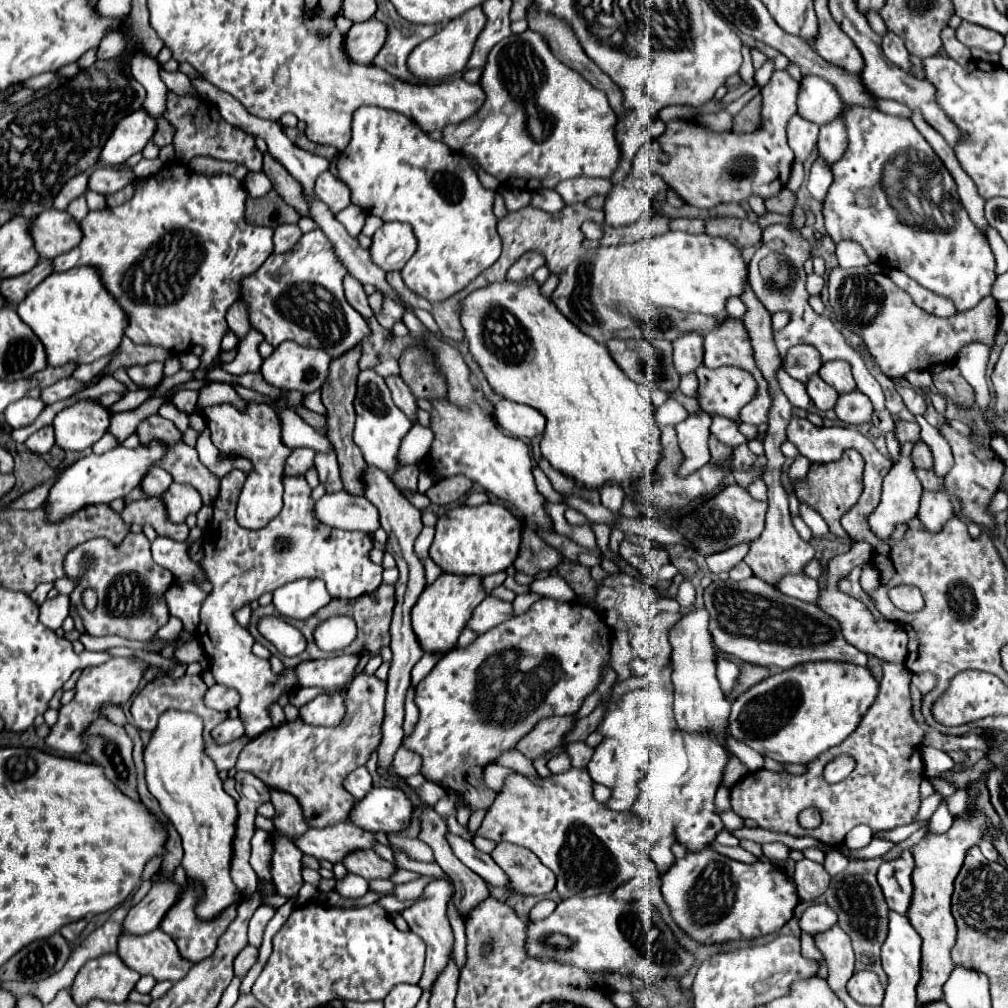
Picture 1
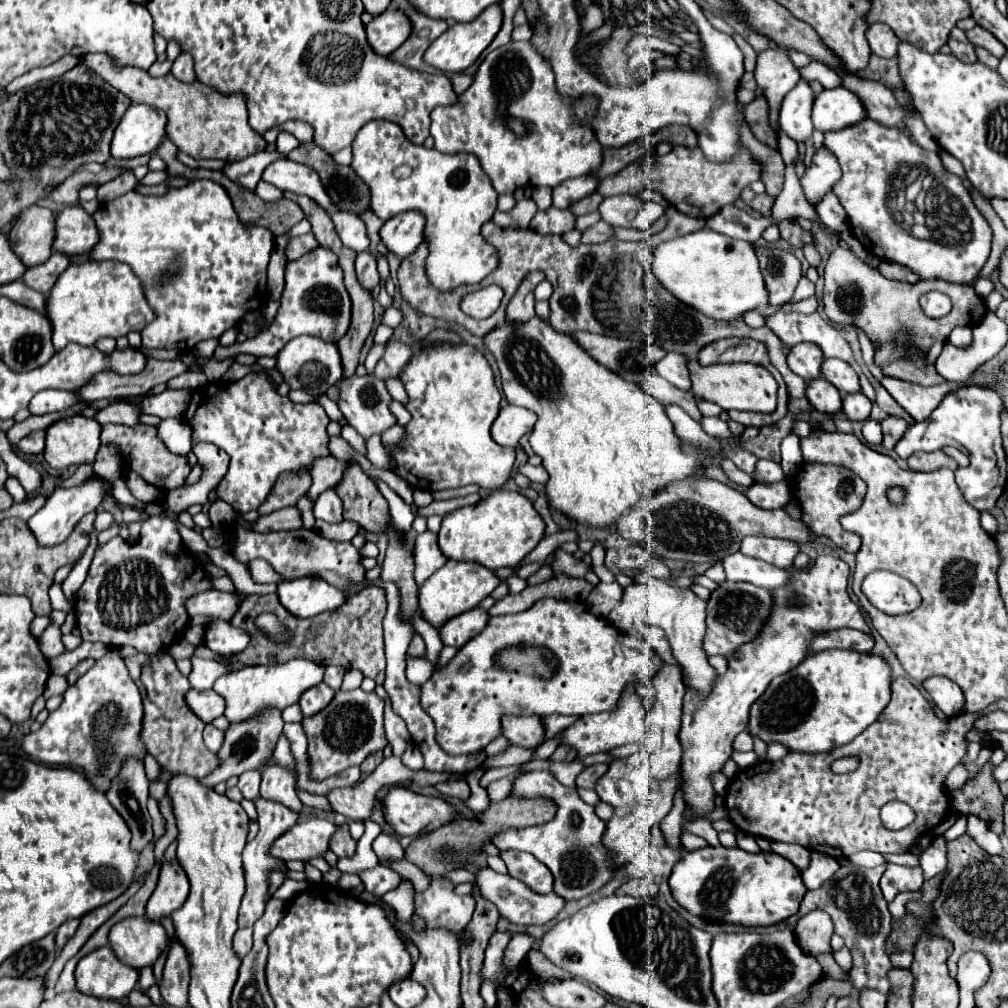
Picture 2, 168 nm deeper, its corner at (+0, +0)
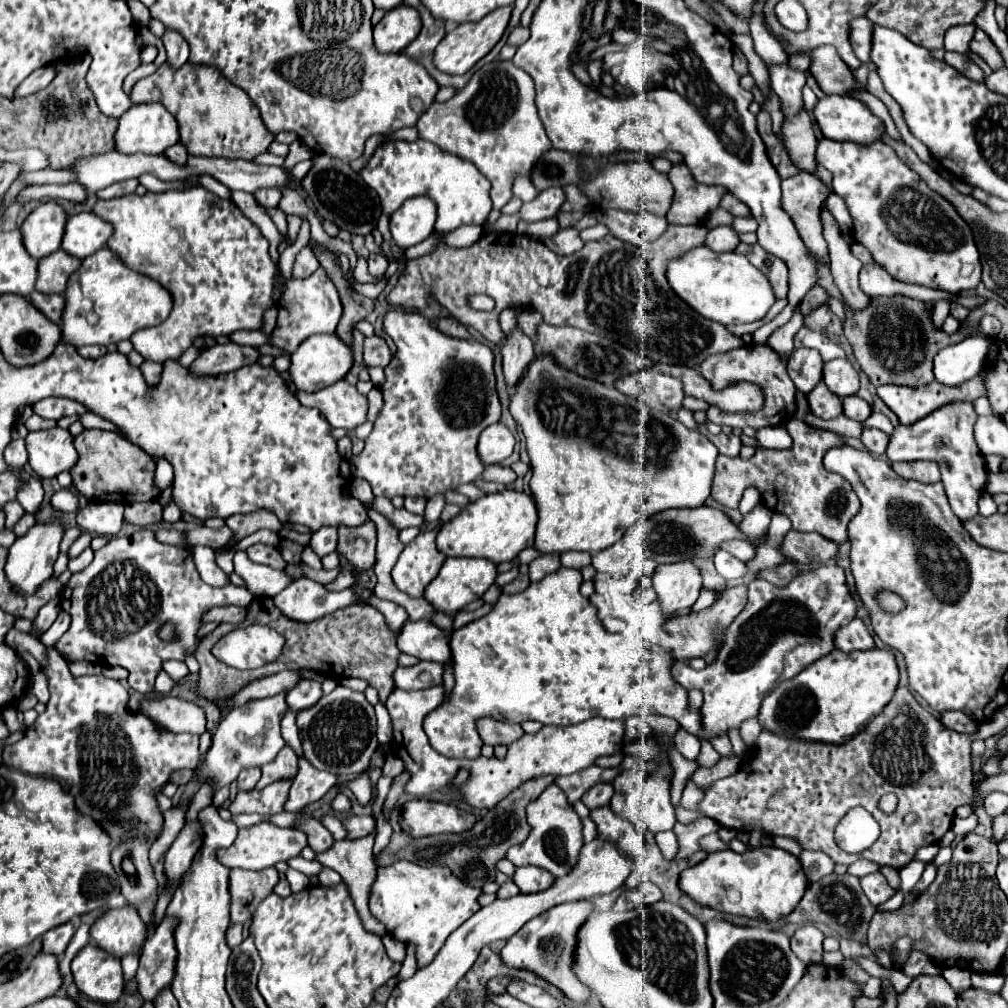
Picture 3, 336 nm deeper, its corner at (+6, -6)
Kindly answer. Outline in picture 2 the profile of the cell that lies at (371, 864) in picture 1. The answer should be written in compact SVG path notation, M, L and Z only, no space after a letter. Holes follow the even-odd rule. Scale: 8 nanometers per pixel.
M341 824L341 826L337 826L339 830L331 836L331 840L329 840L329 850L331 852L335 852L337 854L337 858L351 858L353 854L355 854L355 848L357 848L357 842L351 838L351 834L349 834L349 828L347 828L347 824Z

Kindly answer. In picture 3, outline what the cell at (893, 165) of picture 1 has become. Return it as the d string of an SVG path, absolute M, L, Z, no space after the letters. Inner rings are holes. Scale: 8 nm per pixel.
M821 138L817 142L815 156L817 162L833 174L833 192L841 196L849 208L853 218L853 238L863 244L871 252L873 260L881 264L893 278L947 292L965 292L969 288L977 288L981 282L981 262L969 224L965 224L949 200L933 192L925 180L921 180L907 164L903 164L893 148L883 142L853 144Z

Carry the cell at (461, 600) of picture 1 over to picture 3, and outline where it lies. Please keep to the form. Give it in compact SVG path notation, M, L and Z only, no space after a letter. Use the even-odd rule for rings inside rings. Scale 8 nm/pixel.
M447 558L445 564L441 566L437 578L427 584L423 598L435 608L435 612L443 612L443 614L453 614L459 612L461 608L465 608L467 604L471 604L473 600L481 598L489 586L495 582L497 578L497 570L495 564L489 560L481 560L481 558Z

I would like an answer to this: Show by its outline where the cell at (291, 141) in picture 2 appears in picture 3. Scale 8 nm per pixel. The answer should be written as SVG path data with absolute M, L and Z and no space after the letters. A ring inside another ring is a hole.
M297 140L297 142L293 142L291 146L289 146L289 154L285 156L285 170L289 172L289 168L291 166L295 166L297 162L301 162L301 160L309 160L313 156L313 150L311 148L307 148L301 140Z

